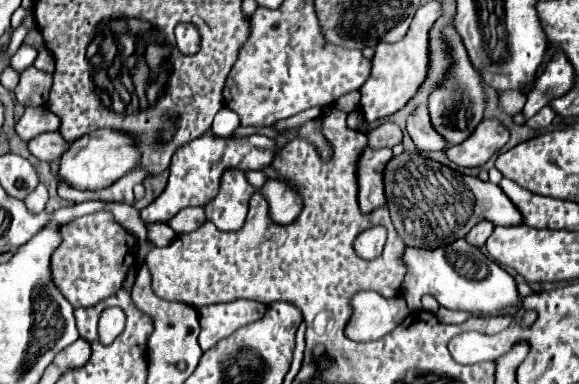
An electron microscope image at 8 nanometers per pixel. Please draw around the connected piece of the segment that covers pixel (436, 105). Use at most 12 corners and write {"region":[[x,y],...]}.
{"region":[[455,28],[447,30],[455,68],[429,98],[435,130],[449,146],[475,128],[461,128],[477,110],[483,118],[479,74]]}

